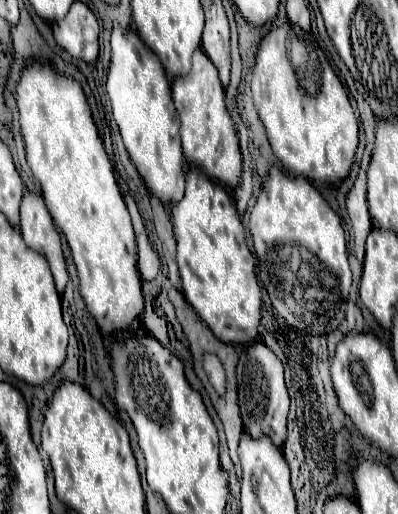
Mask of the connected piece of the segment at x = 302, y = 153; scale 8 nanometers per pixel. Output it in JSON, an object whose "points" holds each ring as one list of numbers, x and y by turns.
{"points":[[277,28,271,30,259,44,257,60,253,68,253,98,259,110,259,118,267,130,269,144,273,154,281,160,291,176,305,176,311,182,335,184,345,180,351,164,355,160,355,152,359,146,359,128,355,112,349,104,347,92,329,66,325,54,321,54,321,92,305,96,301,88,297,88,297,76,293,76,293,68,289,68,287,58,287,36,289,30]]}

